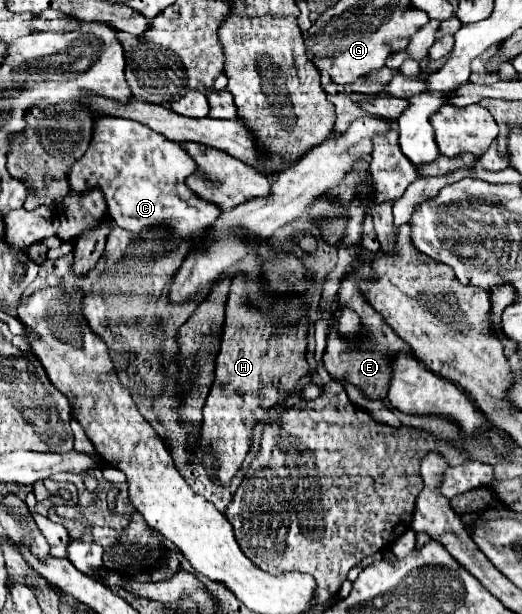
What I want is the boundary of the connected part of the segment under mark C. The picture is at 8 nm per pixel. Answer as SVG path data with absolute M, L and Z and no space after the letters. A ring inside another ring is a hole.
M96 115L90 145L86 153L66 171L66 177L70 191L78 195L100 189L106 199L110 219L118 227L156 241L158 255L170 255L182 245L188 245L188 251L198 249L206 239L210 239L214 221L222 213L216 203L200 199L186 185L186 179L194 173L198 173L198 167L180 143L168 141L142 123ZM158 227L166 231L156 235L154 229Z

